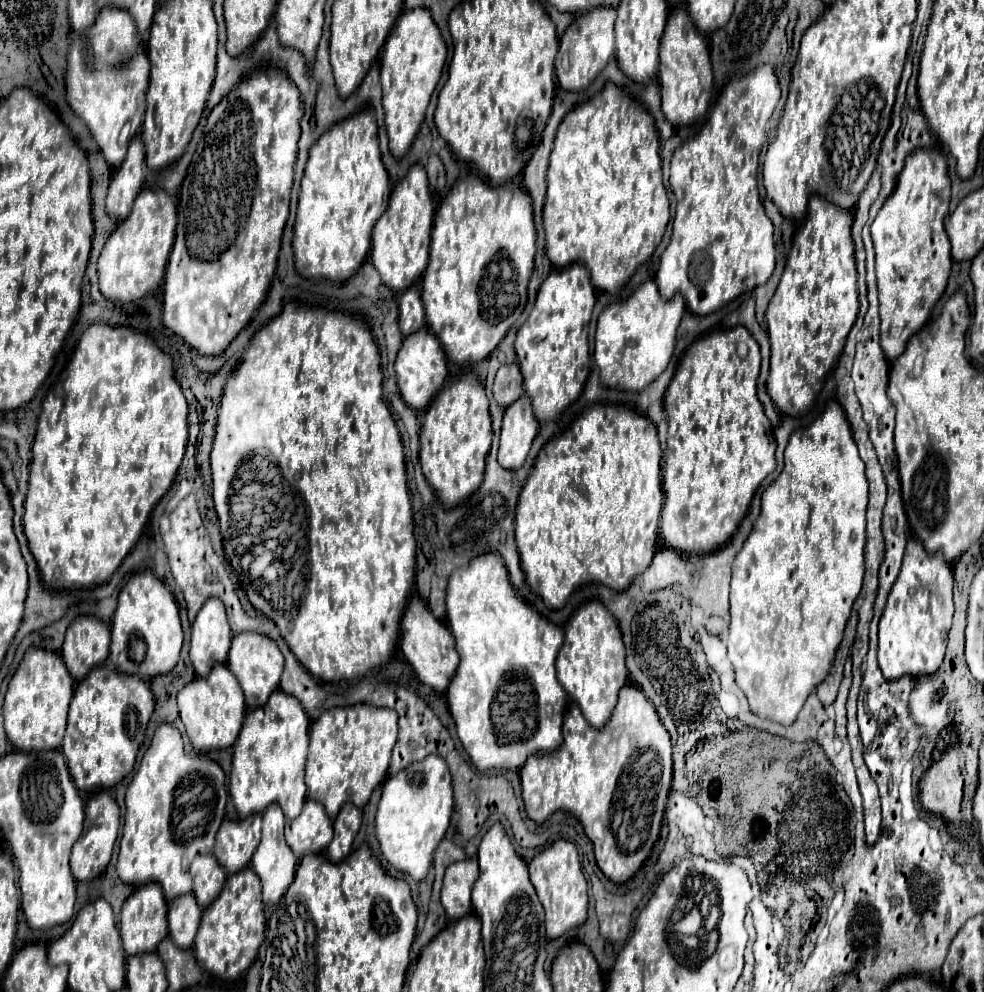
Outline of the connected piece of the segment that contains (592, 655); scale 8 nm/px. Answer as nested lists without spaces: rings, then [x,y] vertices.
[[[593,598],[587,604],[579,606],[565,624],[565,640],[561,652],[557,654],[555,666],[561,686],[579,704],[585,720],[593,728],[603,728],[617,704],[619,688],[629,680],[621,630],[599,598]]]

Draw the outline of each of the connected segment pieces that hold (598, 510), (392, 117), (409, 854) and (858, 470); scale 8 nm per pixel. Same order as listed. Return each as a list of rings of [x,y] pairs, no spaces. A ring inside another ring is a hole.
[[[595,404],[573,424],[551,438],[537,454],[517,504],[515,540],[527,584],[551,608],[561,608],[569,594],[585,582],[601,582],[613,590],[625,590],[635,576],[645,572],[657,550],[661,492],[661,448],[657,426],[647,416],[625,406]]]
[[[427,8],[405,10],[397,18],[381,52],[381,76],[379,76],[383,88],[389,148],[397,160],[409,150],[415,134],[419,132],[431,94],[441,78],[445,56],[447,56],[445,42]]]
[[[427,756],[425,760],[401,770],[397,776],[387,778],[375,816],[377,840],[387,862],[413,880],[423,880],[433,862],[433,852],[449,828],[451,814],[453,788],[449,768],[443,758]]]
[[[829,400],[825,410],[807,428],[797,428],[791,434],[785,448],[785,468],[763,492],[761,514],[733,562],[727,658],[735,668],[735,682],[745,692],[755,714],[785,726],[793,724],[811,688],[829,674],[851,606],[863,582],[865,508],[865,466],[853,444],[853,434],[849,432],[841,404]],[[771,564],[783,570],[773,570]]]

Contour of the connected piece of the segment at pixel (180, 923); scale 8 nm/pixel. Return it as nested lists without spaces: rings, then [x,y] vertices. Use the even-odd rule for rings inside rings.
[[[193,894],[179,896],[169,902],[169,936],[179,948],[191,948],[201,920],[201,906],[193,900]]]

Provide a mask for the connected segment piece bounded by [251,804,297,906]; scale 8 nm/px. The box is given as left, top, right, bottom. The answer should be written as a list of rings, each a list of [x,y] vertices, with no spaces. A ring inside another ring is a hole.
[[[269,804],[265,814],[263,814],[263,836],[261,842],[257,846],[257,852],[253,854],[253,870],[261,876],[261,884],[263,884],[263,902],[265,904],[277,904],[283,894],[287,892],[289,884],[293,882],[295,876],[295,868],[297,868],[297,856],[293,856],[293,850],[285,844],[283,838],[283,826],[285,826],[285,816],[283,810],[279,808],[279,804]]]

